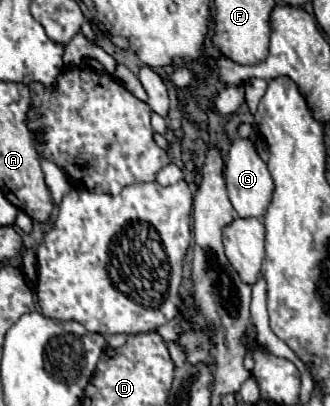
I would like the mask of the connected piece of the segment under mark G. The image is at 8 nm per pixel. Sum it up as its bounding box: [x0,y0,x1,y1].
[225,137,273,217]

